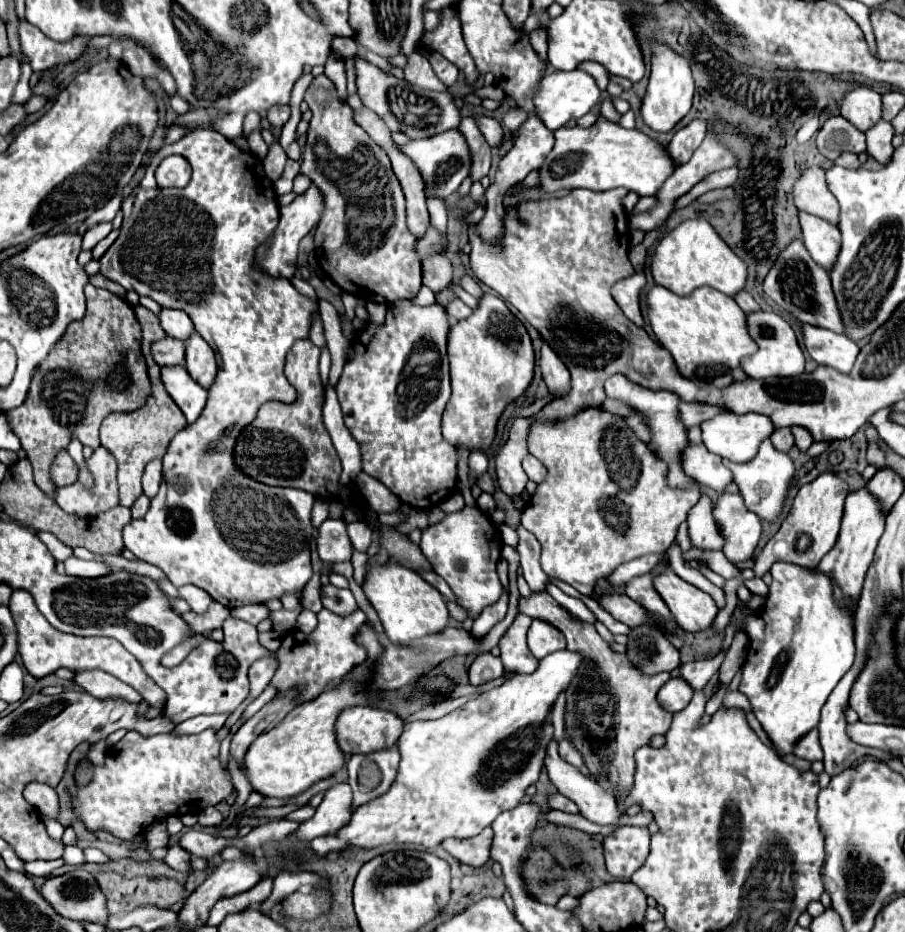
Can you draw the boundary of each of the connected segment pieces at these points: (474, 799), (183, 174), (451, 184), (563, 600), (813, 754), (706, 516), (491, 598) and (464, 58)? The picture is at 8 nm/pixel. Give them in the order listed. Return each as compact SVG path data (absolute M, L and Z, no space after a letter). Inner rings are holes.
M565 649L565 651L555 651L555 653L547 655L543 661L539 661L535 673L529 673L529 675L519 675L519 673L515 673L515 675L507 677L505 683L503 683L501 687L495 687L495 689L491 689L491 691L481 693L479 697L467 701L463 707L451 711L449 715L445 715L445 717L441 717L441 719L437 719L437 721L413 721L413 723L407 723L407 725L403 727L403 733L401 733L399 741L397 741L397 743L399 743L399 749L401 749L401 765L399 765L399 775L397 775L395 783L391 785L391 789L389 789L385 795L381 795L381 797L377 797L377 799L373 799L373 801L369 801L369 803L357 807L357 809L353 811L349 823L347 823L343 829L339 829L335 835L327 835L327 837L317 837L317 839L313 839L313 841L309 843L309 849L311 849L311 851L315 853L315 857L319 857L319 859L327 857L329 853L341 853L341 851L345 851L347 847L349 847L349 849L351 849L351 847L373 849L373 847L387 845L387 843L407 844L407 847L414 847L414 849L418 851L433 851L433 849L435 849L443 839L447 839L447 837L461 837L461 839L463 839L463 837L475 837L475 835L479 835L479 831L483 831L485 827L489 827L489 825L497 819L497 815L501 815L503 811L509 811L509 809L517 807L519 801L521 801L521 797L525 795L525 789L527 789L529 785L533 785L533 783L539 779L539 773L541 773L541 767L543 767L543 757L545 757L545 747L547 747L549 739L553 737L553 725L551 725L551 721L549 721L549 709L553 707L553 703L555 703L555 699L557 699L557 693L561 693L561 691L567 689L567 683L571 683L571 679L575 677L575 671L579 669L579 665L581 665L581 655L573 655L573 651L567 651L567 649Z
M173 155L161 161L155 177L159 187L185 187L191 177L191 167L183 157Z
M457 129L455 131L445 131L445 135L435 135L431 139L409 141L407 145L401 145L399 149L401 149L403 155L407 155L413 161L413 165L417 167L417 171L423 179L425 195L427 195L427 189L429 189L431 197L447 199L451 193L455 193L457 187L467 177L467 171L471 167L471 157L469 157L465 139Z
M551 585L551 587L547 587L547 589L549 589L549 595L551 595L563 609L567 609L571 615L575 615L577 619L583 619L583 621L587 621L587 623L595 623L593 613L591 613L579 599L565 595L565 593L563 593L559 587L555 587L555 585Z
M809 731L803 739L799 739L799 743L795 745L795 755L803 757L807 761L821 761L823 759L823 751L819 747L819 737L817 731Z
M707 495L699 499L699 503L689 511L687 517L691 543L699 549L721 549L723 537L719 535L719 527L713 521L713 503Z
M463 507L457 513L445 515L437 525L429 525L423 531L419 547L431 563L431 569L451 587L457 605L461 605L471 619L477 619L485 607L499 601L503 587L497 577L497 563L503 543L499 543L497 527L479 507Z
M447 5L439 11L441 21L439 27L431 33L423 35L425 45L441 53L445 59L449 59L453 65L459 67L459 71L465 73L465 79L469 85L473 85L479 79L479 71L473 63L473 57L469 55L463 33L461 33L461 21L459 21L459 9L457 5Z

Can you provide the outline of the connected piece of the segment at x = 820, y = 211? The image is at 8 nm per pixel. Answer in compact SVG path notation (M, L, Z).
M807 167L793 185L793 201L799 211L823 217L829 223L839 221L839 205L831 191L827 191L825 171L821 167Z

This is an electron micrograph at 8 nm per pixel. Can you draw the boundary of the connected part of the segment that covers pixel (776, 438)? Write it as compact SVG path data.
M785 427L785 429L777 429L777 431L773 431L771 441L773 441L773 445L775 445L777 451L787 453L787 451L793 447L793 433L791 433L791 429L787 429L787 427Z

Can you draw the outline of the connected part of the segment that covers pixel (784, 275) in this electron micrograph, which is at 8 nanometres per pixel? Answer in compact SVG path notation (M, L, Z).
M793 239L781 255L775 259L771 271L765 277L763 291L769 299L773 299L781 309L789 311L803 323L811 323L815 327L825 327L831 331L841 331L839 309L835 309L835 295L831 291L831 281L827 271L813 261L813 257L805 251L801 239Z

